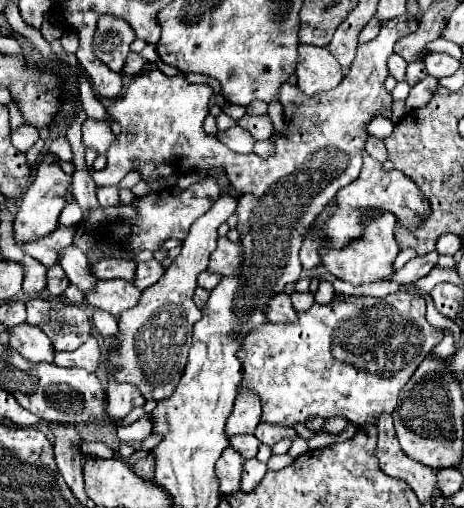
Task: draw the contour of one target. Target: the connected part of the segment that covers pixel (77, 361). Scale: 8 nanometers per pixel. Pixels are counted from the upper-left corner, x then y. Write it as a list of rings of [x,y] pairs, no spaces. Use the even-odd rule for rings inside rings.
[[[89,337],[89,341],[75,351],[57,351],[55,363],[61,367],[83,367],[83,369],[95,373],[103,363],[101,347],[95,337]]]

